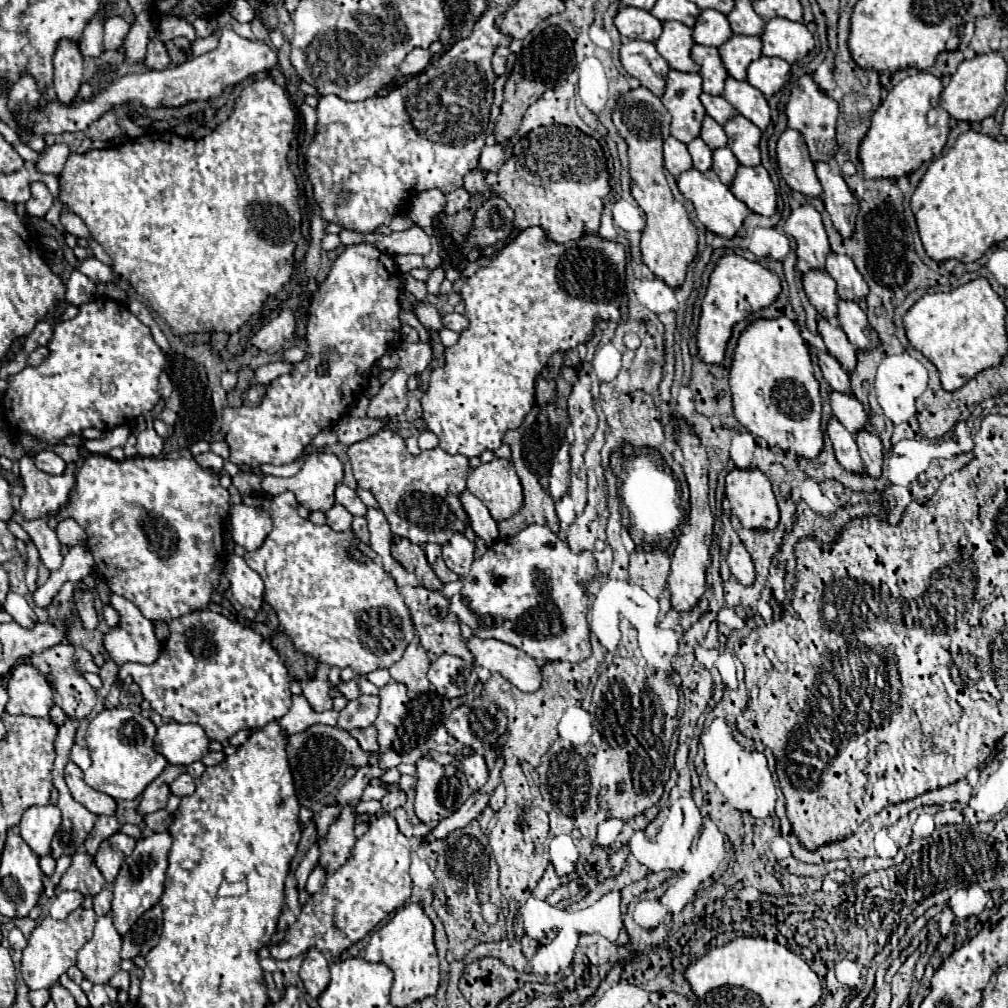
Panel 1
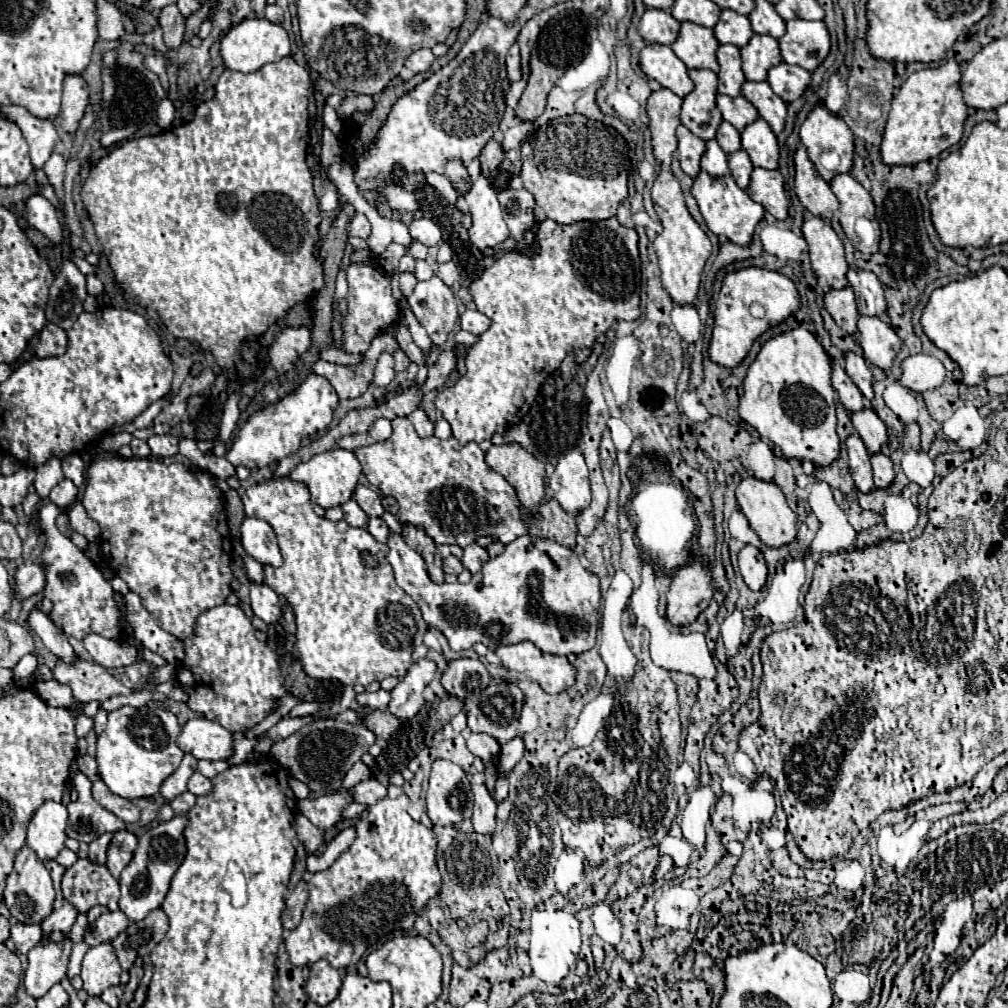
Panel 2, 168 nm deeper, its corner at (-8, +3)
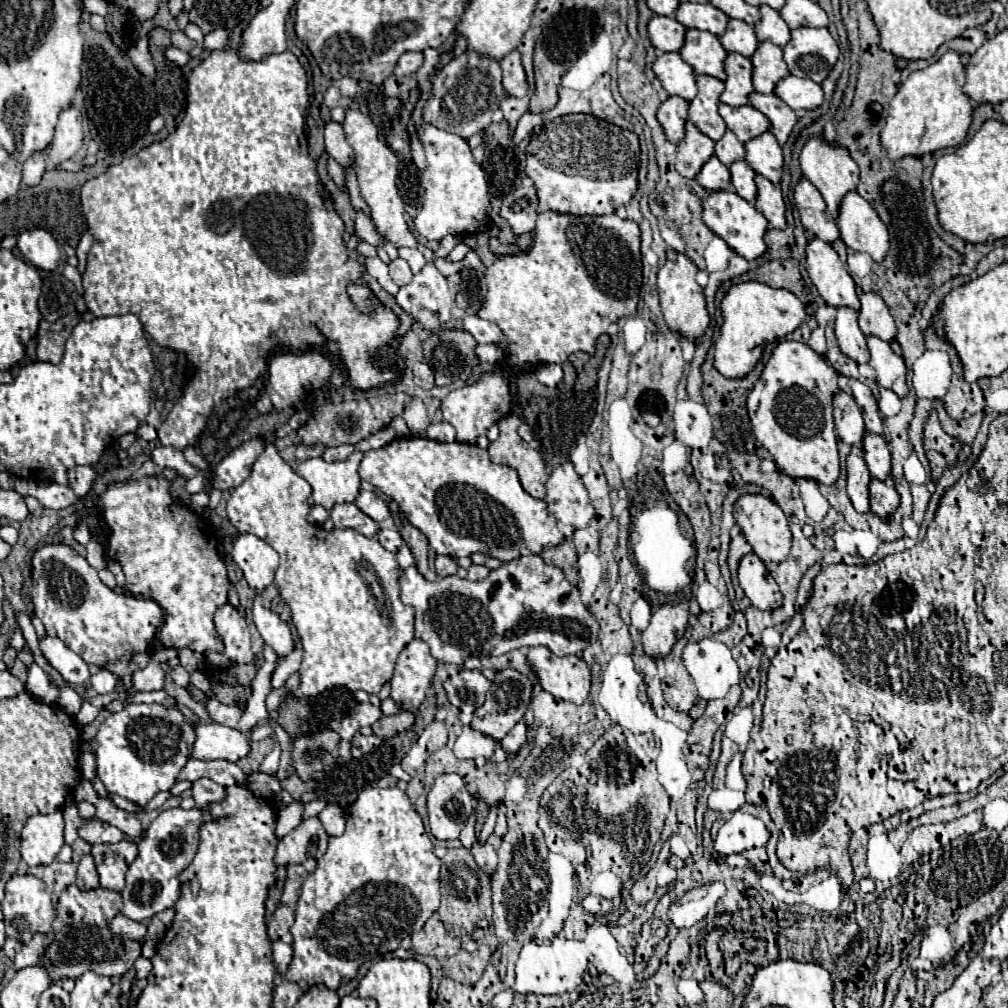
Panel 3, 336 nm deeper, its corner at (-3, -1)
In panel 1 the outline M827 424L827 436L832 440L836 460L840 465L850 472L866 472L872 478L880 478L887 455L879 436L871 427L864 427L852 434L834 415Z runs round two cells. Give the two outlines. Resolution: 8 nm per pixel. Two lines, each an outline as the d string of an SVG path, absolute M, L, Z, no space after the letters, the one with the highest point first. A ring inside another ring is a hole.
M834 415L827 424L827 436L832 440L836 460L847 471L863 474L865 467L853 434Z
M864 427L853 434L862 457L865 472L872 478L880 478L883 468L883 461L886 454L883 451L883 444L879 436L871 430L871 427Z

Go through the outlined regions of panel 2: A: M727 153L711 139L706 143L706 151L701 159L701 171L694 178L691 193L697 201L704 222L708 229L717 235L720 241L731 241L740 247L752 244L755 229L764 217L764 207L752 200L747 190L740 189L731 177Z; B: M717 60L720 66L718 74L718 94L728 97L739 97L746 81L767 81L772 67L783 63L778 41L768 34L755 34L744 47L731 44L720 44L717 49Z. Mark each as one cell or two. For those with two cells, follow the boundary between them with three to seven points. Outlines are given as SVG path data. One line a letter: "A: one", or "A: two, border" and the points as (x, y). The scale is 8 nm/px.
A: two, border (701, 171), (703, 170), (711, 176), (730, 175)
B: two, border (740, 48), (740, 65), (747, 80)

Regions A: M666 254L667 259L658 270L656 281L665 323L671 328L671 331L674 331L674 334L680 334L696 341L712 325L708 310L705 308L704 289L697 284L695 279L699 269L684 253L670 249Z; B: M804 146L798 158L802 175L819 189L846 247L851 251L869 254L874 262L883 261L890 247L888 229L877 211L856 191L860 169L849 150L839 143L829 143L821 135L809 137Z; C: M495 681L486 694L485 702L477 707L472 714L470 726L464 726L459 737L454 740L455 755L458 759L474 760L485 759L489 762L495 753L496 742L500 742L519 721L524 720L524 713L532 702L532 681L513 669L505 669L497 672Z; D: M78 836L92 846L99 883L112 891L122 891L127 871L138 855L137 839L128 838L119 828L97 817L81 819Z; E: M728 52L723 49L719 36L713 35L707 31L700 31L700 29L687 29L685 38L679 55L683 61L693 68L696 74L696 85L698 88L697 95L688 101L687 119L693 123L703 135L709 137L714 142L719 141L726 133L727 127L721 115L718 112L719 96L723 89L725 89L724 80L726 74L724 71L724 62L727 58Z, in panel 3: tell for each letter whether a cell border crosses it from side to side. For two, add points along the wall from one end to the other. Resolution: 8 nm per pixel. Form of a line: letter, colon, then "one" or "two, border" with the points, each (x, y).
A: one
B: two, border (855, 190), (849, 190), (840, 199), (835, 218)
C: two, border (469, 726), (491, 736), (496, 741)
D: two, border (126, 837), (116, 842), (101, 842), (91, 845)
E: two, border (696, 75), (701, 73), (708, 74), (723, 81)

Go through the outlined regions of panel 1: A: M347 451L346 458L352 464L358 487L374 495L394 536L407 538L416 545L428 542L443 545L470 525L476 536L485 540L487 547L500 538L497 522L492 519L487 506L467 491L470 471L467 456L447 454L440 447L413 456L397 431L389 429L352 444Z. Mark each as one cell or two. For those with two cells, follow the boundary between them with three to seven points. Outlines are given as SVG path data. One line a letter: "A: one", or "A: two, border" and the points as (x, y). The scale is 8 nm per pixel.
A: two, border (466, 491), (462, 491), (458, 495), (458, 499), (469, 524)

